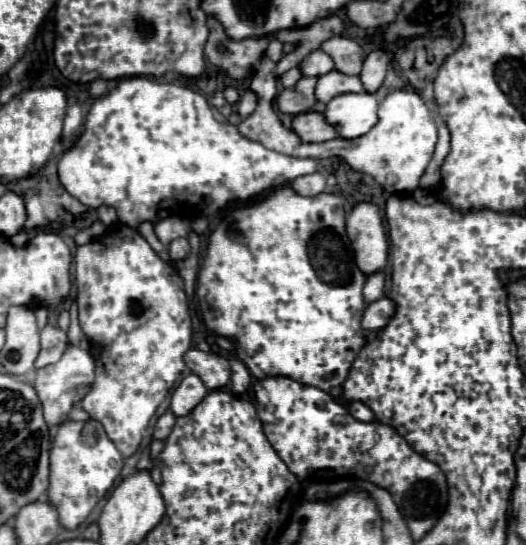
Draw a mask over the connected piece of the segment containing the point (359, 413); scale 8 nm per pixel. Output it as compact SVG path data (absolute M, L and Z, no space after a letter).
M351 402L347 410L349 410L349 414L351 414L355 420L359 420L359 422L373 422L373 420L375 420L375 414L373 414L371 408L365 406L363 402Z

